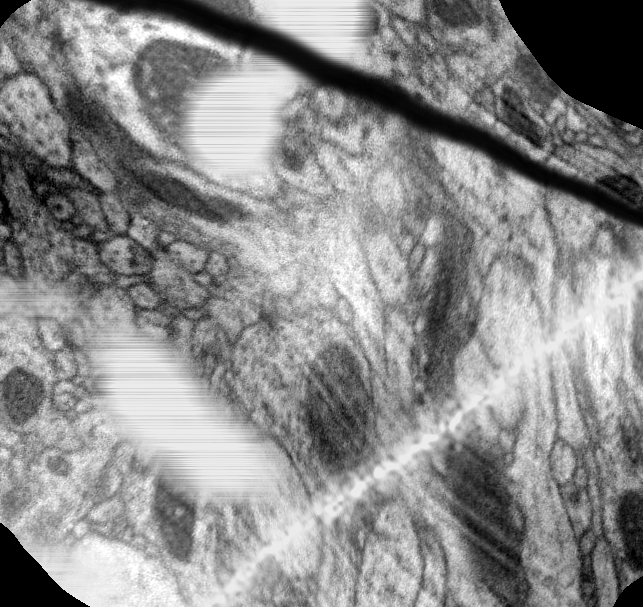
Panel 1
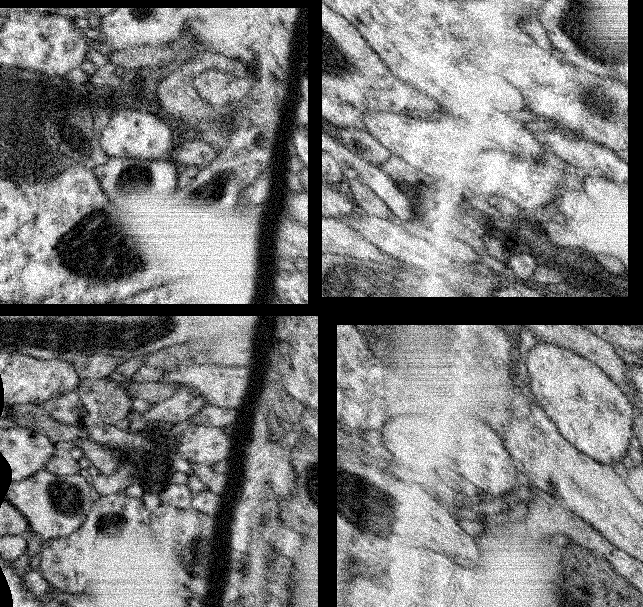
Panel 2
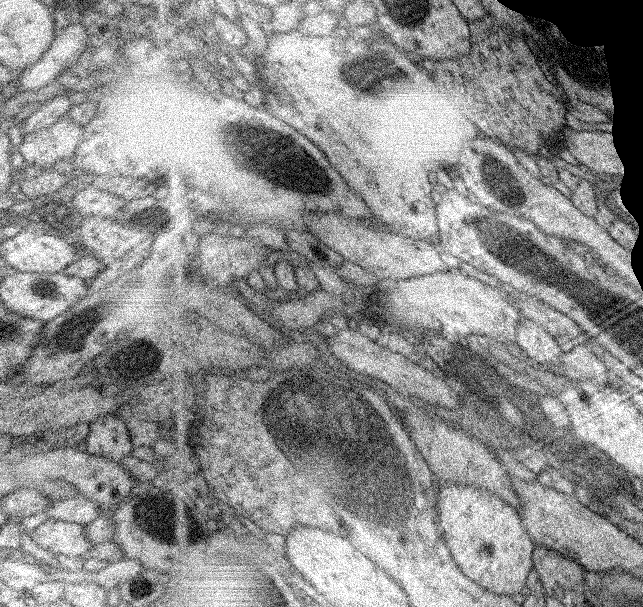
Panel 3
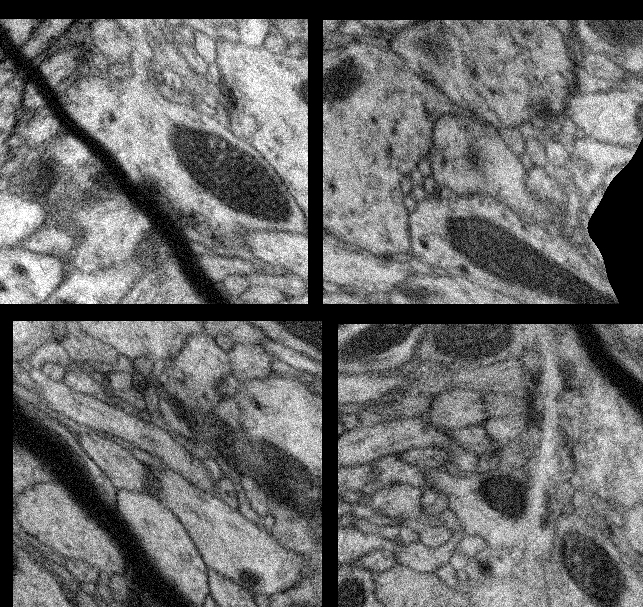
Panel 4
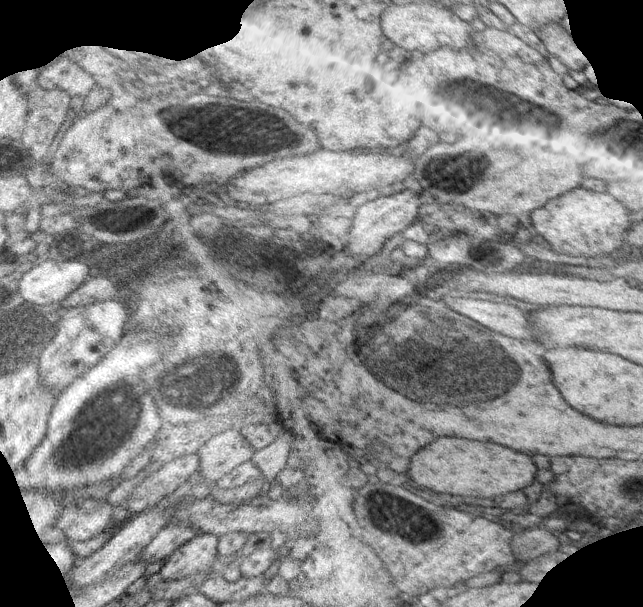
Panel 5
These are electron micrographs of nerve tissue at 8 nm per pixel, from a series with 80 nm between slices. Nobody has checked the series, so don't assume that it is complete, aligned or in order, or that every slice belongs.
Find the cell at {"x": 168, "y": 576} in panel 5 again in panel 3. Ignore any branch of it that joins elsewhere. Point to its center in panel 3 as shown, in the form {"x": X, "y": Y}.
{"x": 53, "y": 536}

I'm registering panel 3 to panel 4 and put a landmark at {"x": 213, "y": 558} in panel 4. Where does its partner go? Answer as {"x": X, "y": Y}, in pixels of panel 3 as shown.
{"x": 535, "y": 537}

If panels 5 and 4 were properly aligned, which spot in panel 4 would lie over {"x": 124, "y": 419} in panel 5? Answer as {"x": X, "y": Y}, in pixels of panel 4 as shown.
{"x": 377, "y": 351}

